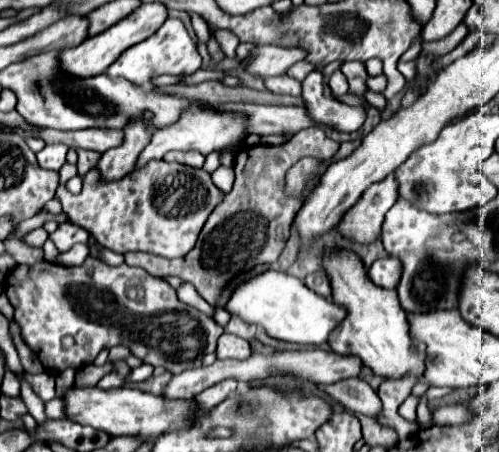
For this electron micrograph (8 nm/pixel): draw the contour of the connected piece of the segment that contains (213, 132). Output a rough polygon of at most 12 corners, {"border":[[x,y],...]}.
{"border":[[191,109],[153,133],[135,169],[169,151],[229,147],[241,115]]}

